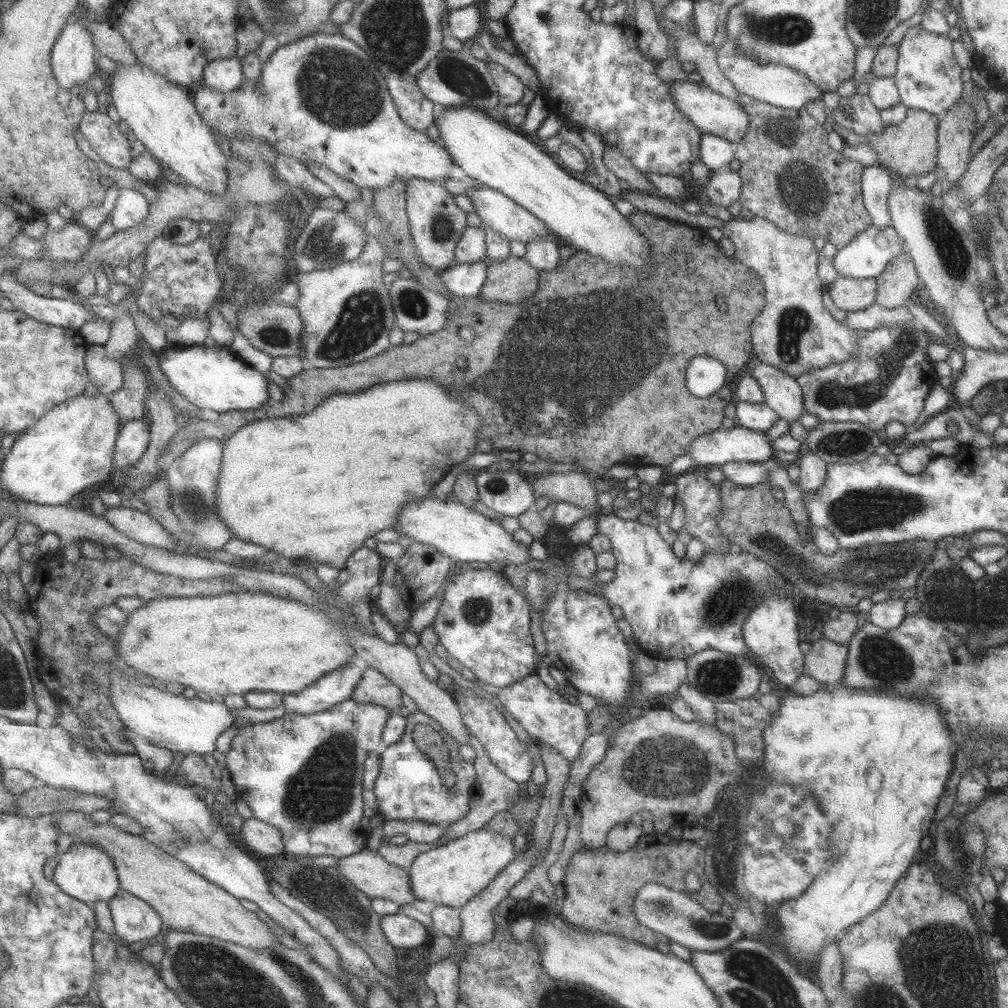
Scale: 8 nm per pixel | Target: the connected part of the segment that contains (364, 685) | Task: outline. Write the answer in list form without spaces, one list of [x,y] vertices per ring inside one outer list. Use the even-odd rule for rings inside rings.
[[[368,667],[354,692],[357,702],[380,704],[391,713],[398,712],[403,706],[402,690],[379,669]]]

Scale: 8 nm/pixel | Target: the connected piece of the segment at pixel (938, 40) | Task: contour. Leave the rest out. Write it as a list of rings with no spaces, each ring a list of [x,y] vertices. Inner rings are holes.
[[[920,24],[906,29],[896,45],[896,72],[892,77],[901,104],[941,118],[959,100],[963,92],[962,81],[959,79],[962,69],[953,57],[951,42],[947,35],[936,36],[927,32]]]

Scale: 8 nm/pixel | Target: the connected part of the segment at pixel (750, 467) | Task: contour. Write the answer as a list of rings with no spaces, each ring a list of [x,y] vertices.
[[[770,461],[766,462],[725,462],[720,464],[720,471],[725,479],[731,482],[751,486],[757,483],[765,483],[767,481],[768,472],[775,465]]]

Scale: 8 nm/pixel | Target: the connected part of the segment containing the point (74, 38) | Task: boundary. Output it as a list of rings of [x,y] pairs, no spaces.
[[[72,20],[63,29],[52,54],[52,66],[61,90],[69,92],[77,84],[87,86],[97,73],[98,55],[90,30],[82,21]]]

